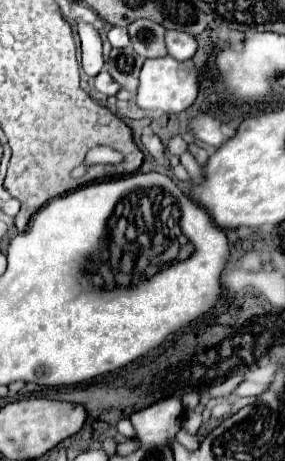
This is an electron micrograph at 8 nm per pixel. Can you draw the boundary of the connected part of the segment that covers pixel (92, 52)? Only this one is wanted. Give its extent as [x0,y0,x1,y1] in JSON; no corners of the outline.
[78,23,104,77]

